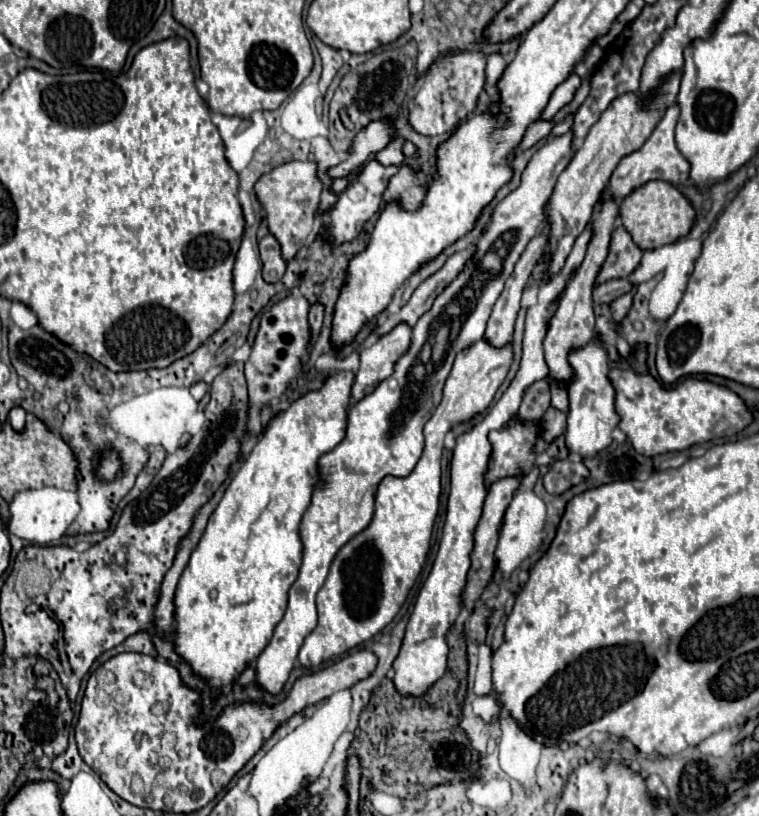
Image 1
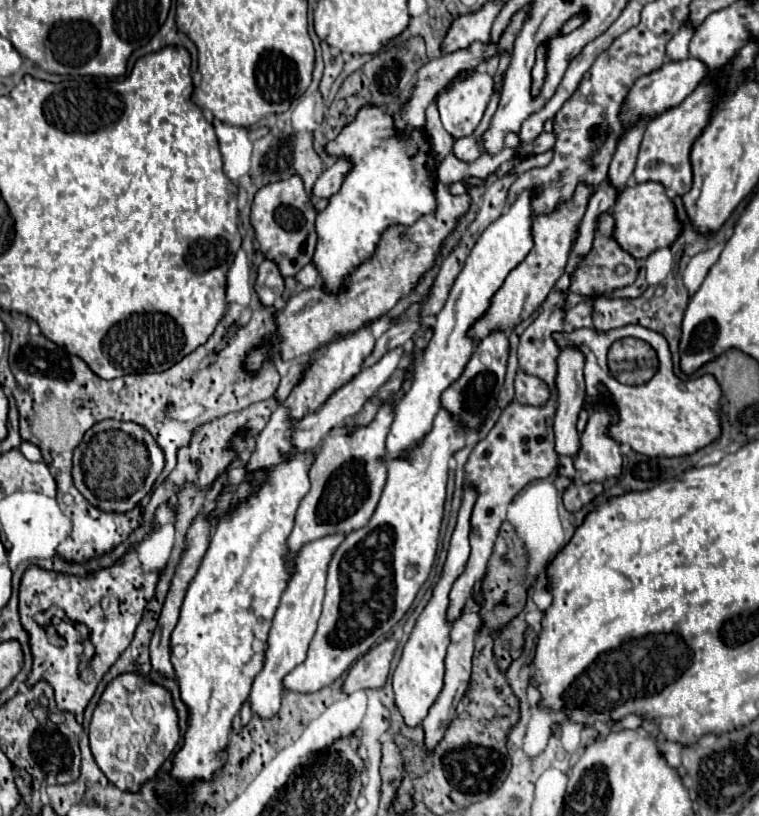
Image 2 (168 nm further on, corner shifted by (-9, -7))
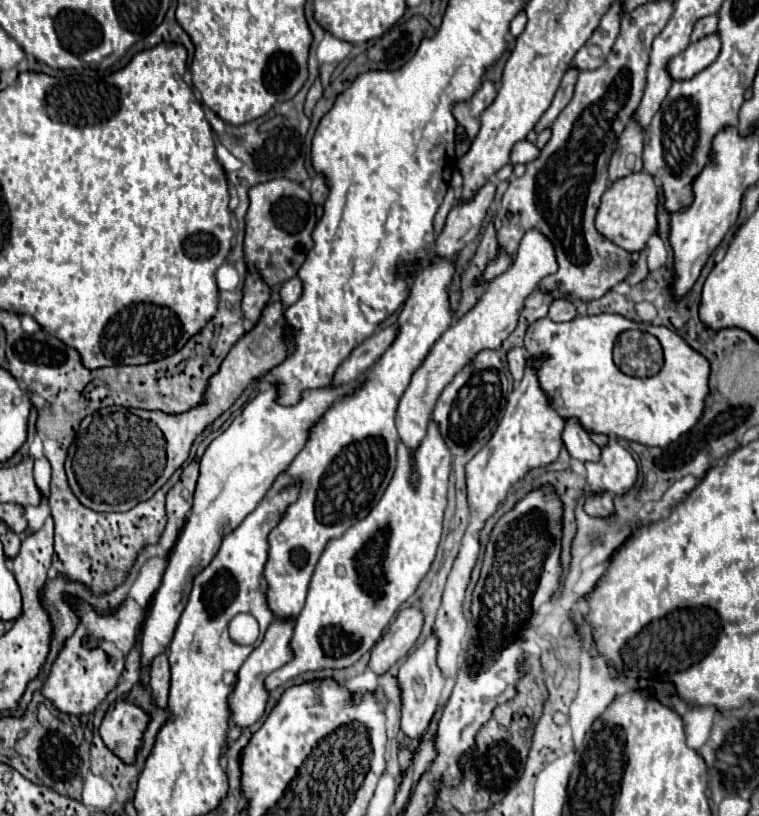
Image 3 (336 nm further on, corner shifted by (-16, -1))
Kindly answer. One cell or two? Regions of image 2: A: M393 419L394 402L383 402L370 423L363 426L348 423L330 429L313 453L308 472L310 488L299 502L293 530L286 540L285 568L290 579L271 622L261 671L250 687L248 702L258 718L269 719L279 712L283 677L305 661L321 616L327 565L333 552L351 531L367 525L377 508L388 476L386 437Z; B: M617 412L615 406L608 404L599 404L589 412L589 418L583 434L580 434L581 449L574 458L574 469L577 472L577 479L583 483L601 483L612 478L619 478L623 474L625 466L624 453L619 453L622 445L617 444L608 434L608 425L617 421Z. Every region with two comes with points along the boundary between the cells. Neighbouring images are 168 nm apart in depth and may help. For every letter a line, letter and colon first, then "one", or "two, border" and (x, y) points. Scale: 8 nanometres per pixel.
A: two, border (345, 535), (329, 534), (308, 542), (298, 552), (295, 559), (295, 569), (291, 576)
B: one

